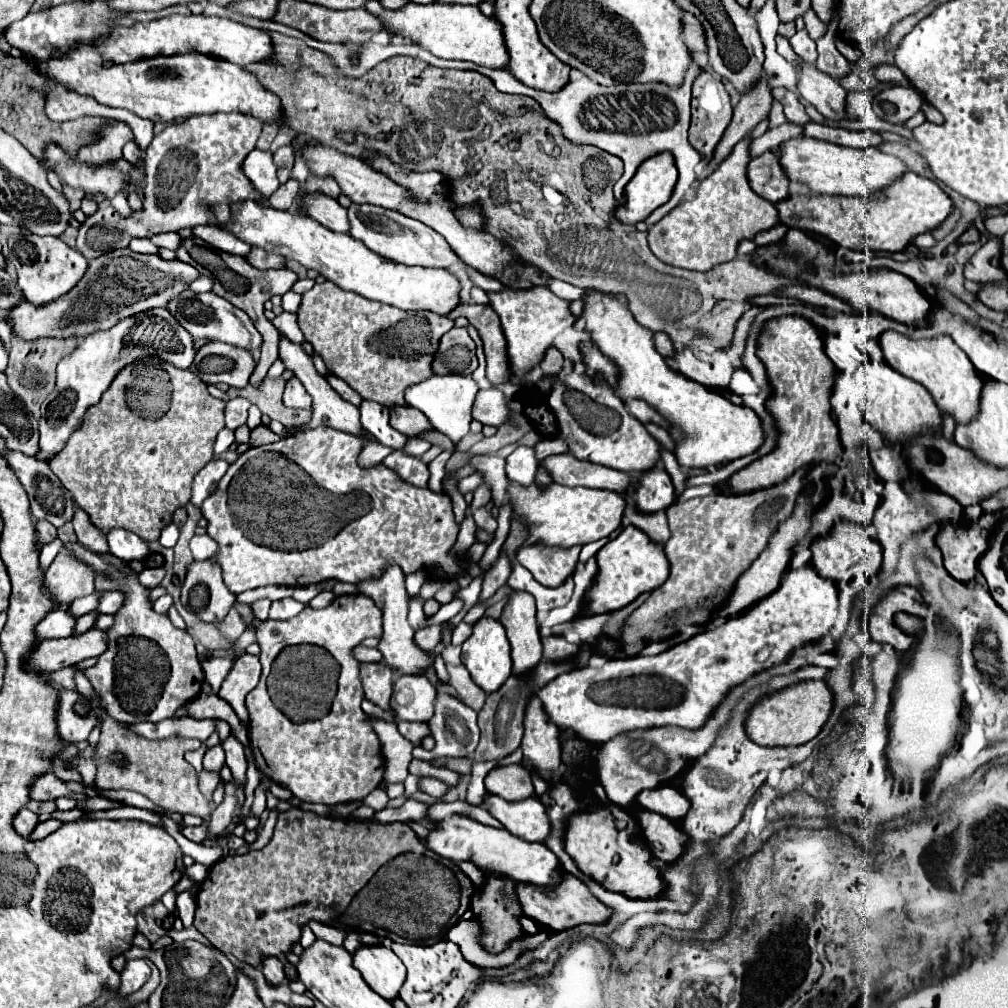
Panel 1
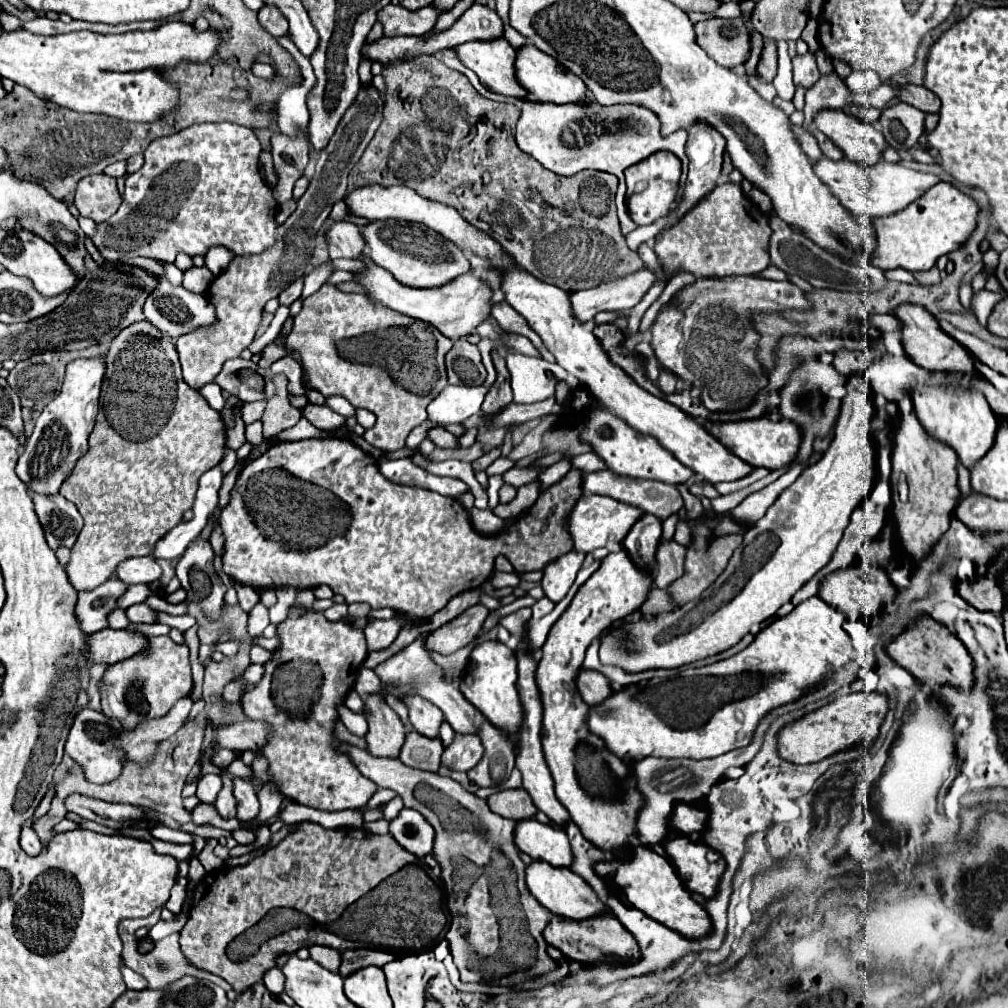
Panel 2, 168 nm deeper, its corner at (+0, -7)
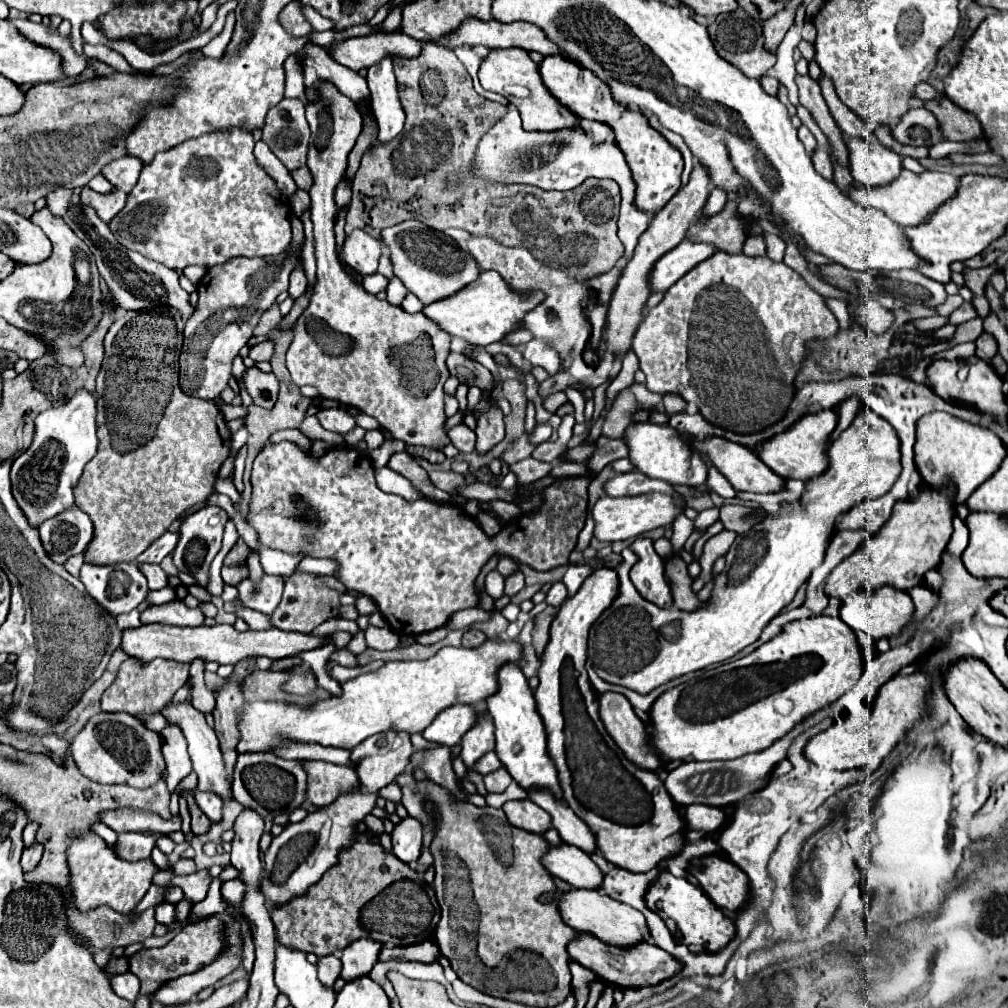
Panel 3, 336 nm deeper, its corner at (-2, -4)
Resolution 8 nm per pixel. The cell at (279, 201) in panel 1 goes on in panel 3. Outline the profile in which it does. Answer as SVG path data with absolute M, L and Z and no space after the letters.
M306 166L304 168L298 168L296 172L292 172L292 178L294 178L294 182L296 182L296 186L300 190L308 190L312 186L312 174L308 172Z

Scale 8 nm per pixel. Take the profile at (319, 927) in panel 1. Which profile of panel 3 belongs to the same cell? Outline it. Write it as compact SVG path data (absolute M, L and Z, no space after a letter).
M334 954L318 958L316 966L318 966L318 976L320 976L320 980L324 980L324 984L334 984L342 972L342 962Z

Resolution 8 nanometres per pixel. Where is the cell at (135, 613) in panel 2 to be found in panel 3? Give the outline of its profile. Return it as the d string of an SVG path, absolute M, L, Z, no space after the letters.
M172 600L160 606L148 606L142 614L140 620L144 624L170 624L170 626L200 626L204 624L204 614L200 612L200 608L188 608L184 602L180 600Z

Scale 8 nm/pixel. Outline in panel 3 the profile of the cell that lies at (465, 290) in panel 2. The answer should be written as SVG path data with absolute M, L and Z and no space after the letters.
M482 270L476 282L466 284L460 292L444 300L436 300L424 306L422 314L428 316L432 322L436 322L440 330L448 332L450 336L460 336L466 342L488 346L492 342L498 342L504 334L516 330L522 316L528 310L532 310L538 302L542 302L542 298L544 298L542 294L532 294L532 296L516 294L506 286L506 282L500 278L498 272Z

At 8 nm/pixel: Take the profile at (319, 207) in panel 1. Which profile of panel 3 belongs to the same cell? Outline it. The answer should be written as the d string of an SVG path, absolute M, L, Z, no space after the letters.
M356 228L352 234L346 236L340 256L342 260L358 270L360 274L372 274L378 268L378 258L380 258L380 242L370 236L368 232Z

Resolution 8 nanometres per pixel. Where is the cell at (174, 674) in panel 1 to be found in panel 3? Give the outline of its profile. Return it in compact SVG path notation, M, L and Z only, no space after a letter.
M128 658L122 662L116 680L102 694L102 710L104 712L128 712L134 716L140 714L156 714L164 704L168 704L178 688L182 688L190 678L190 664L176 660L154 660L148 664L132 662Z

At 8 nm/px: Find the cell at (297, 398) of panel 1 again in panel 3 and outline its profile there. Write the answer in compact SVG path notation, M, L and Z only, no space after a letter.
M330 408L330 410L318 410L316 418L320 420L320 424L330 430L330 432L338 432L338 434L346 434L348 430L352 430L356 426L354 418L338 408Z

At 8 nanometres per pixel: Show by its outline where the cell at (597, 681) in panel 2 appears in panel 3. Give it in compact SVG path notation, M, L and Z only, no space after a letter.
M618 692L600 694L600 720L620 750L640 768L656 770L662 760L648 752L648 736L642 720L634 714L628 698Z

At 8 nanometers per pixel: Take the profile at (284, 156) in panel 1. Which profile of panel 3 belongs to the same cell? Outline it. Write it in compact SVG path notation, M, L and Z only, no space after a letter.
M284 98L270 108L264 120L262 140L290 172L306 166L310 128L304 116L304 102Z

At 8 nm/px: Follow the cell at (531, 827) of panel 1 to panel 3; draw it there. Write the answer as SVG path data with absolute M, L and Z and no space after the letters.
M548 844L548 852L542 856L544 868L568 882L570 886L580 886L580 888L600 888L602 882L602 872L600 868L586 856L580 848L572 844L560 844L552 846Z

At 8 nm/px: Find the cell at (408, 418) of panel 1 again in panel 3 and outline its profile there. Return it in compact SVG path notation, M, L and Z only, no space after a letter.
M460 424L448 430L448 438L460 452L472 452L476 446L476 434L466 424Z

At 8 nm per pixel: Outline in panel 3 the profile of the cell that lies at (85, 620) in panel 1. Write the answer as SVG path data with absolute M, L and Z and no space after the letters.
M132 610L130 614L120 614L118 618L116 618L116 622L118 622L118 626L124 630L124 628L136 628L136 626L140 626L140 612L138 610Z

